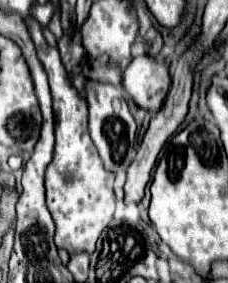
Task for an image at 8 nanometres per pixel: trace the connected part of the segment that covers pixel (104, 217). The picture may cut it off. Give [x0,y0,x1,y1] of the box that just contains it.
[28,20,114,256]

